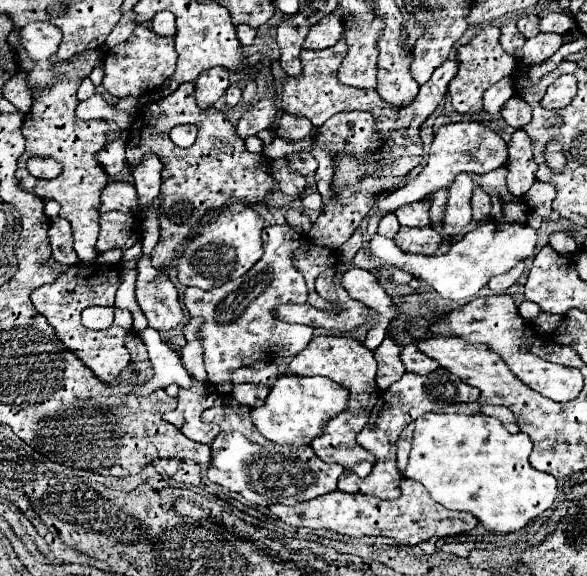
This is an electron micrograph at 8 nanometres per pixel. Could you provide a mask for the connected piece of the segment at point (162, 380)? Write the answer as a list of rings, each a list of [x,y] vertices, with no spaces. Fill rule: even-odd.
[[[145,328],[143,332],[139,332],[139,336],[143,338],[147,350],[149,350],[149,360],[153,362],[155,376],[145,386],[139,386],[135,390],[135,394],[147,396],[147,394],[155,392],[157,388],[167,388],[169,384],[179,384],[181,388],[191,388],[193,382],[191,382],[189,372],[181,364],[181,358],[177,356],[177,352],[161,340],[161,334],[155,332],[153,328]]]

